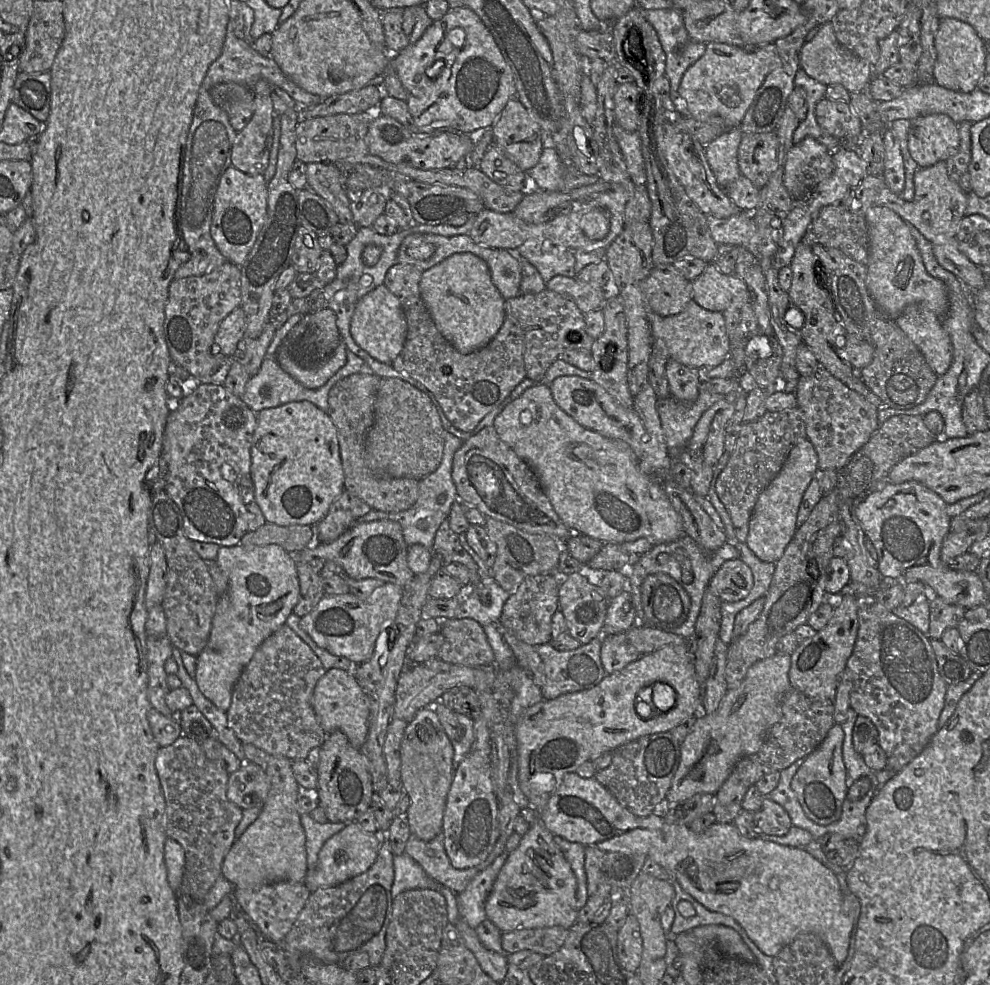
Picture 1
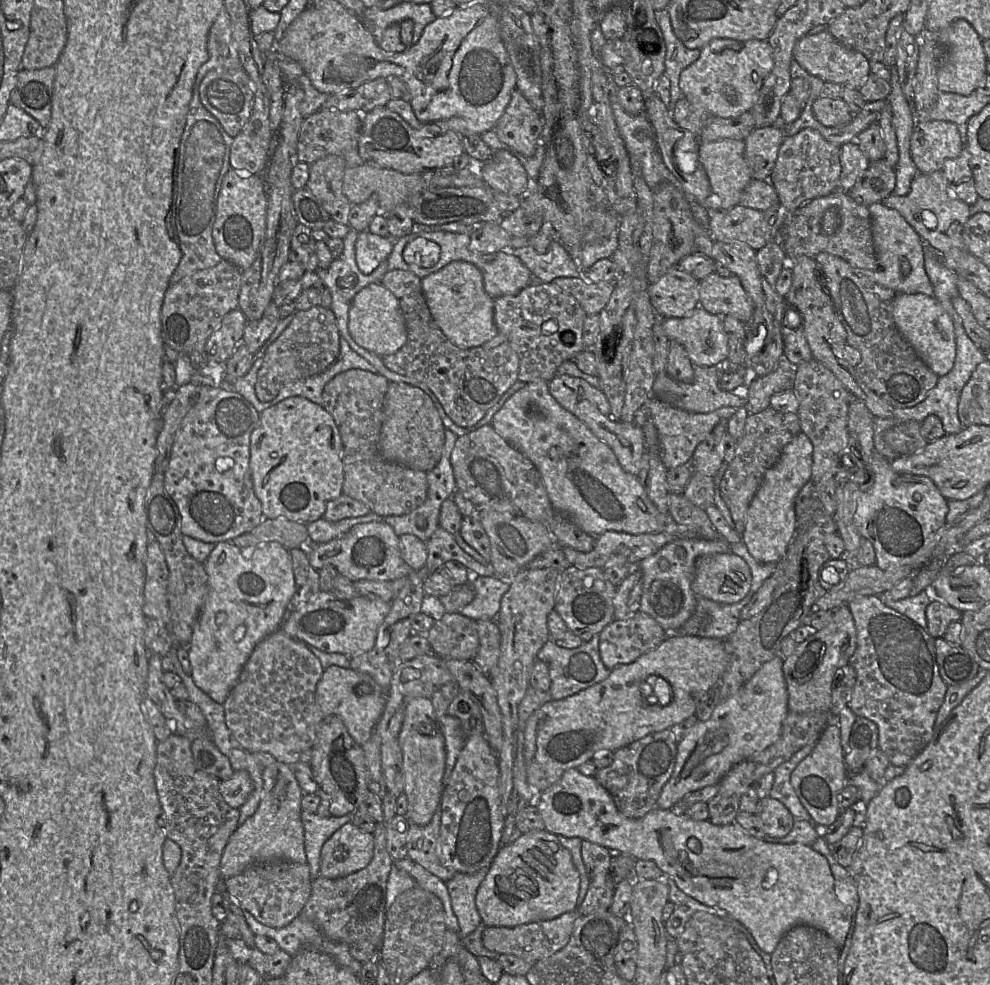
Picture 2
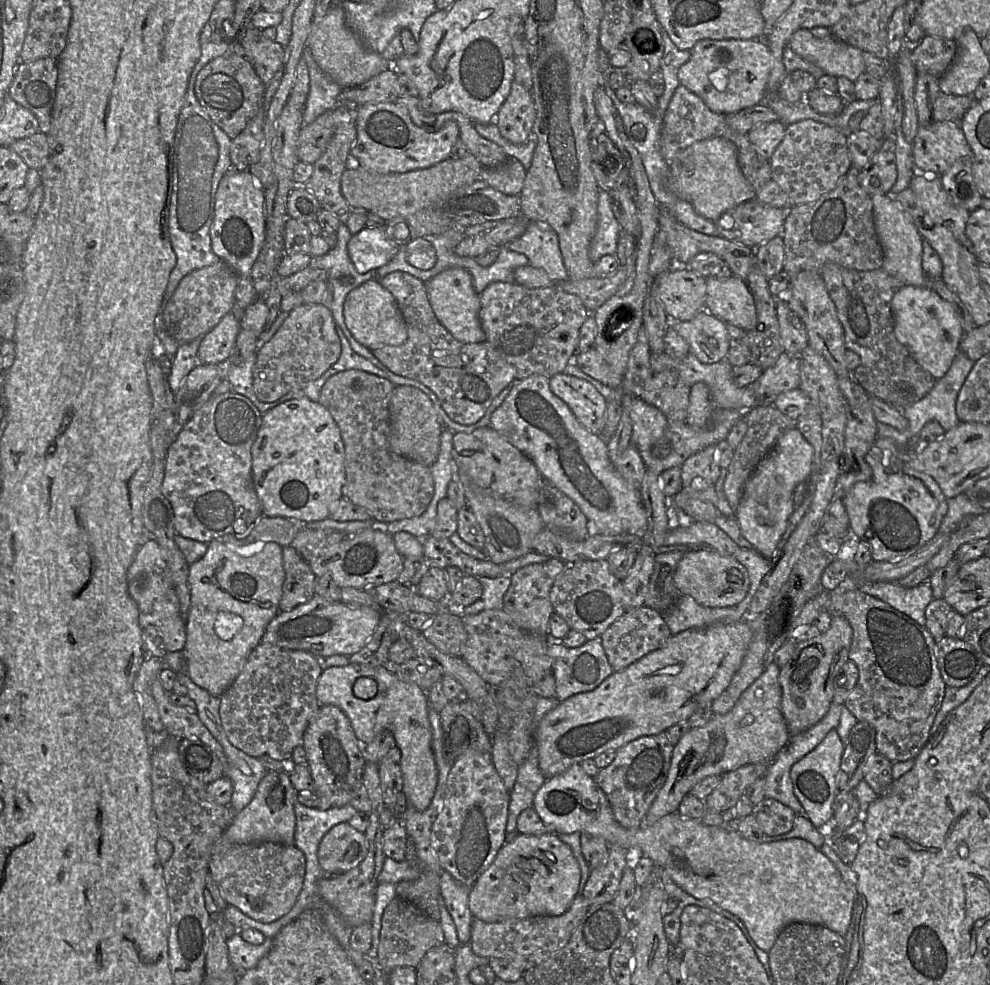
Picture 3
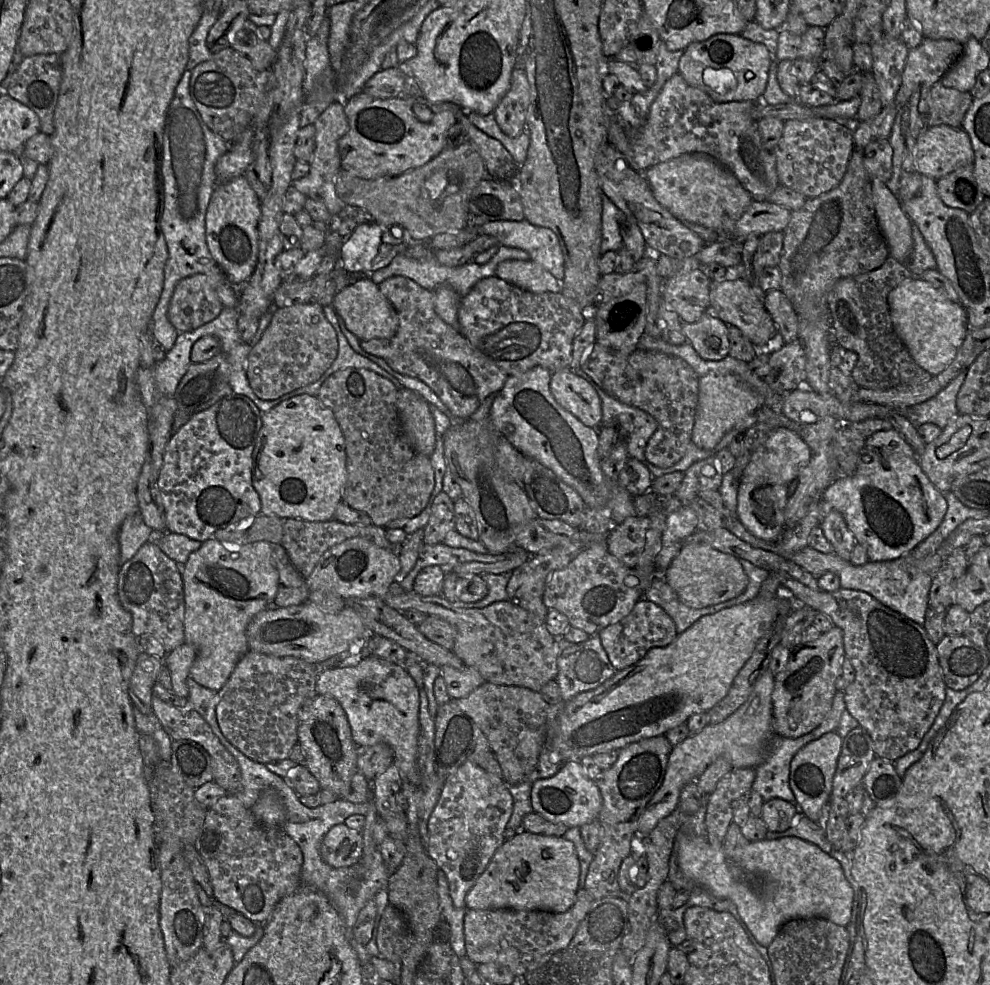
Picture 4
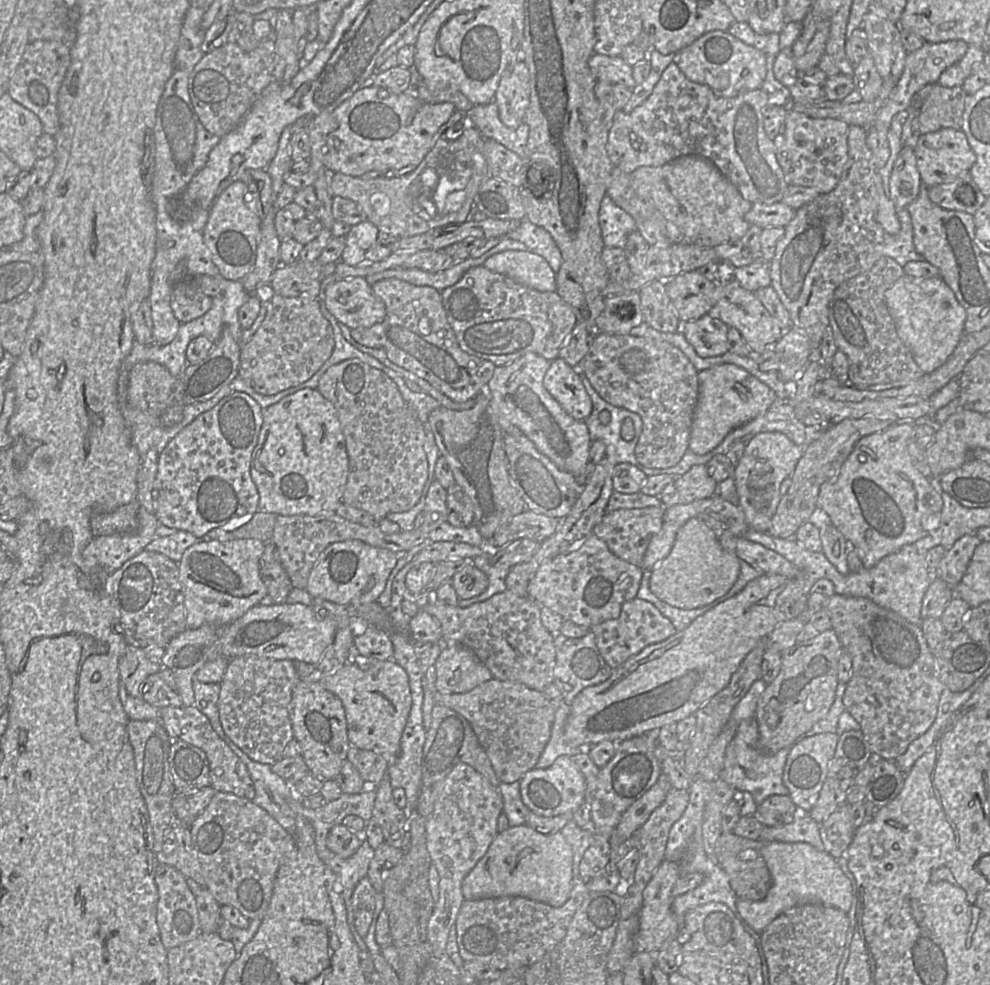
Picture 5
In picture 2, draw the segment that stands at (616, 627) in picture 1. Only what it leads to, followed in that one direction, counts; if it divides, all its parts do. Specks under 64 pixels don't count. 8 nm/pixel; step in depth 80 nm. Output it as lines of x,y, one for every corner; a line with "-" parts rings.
632,567
630,573
617,587
613,600
614,620
631,617
640,609
642,596
642,576
637,567

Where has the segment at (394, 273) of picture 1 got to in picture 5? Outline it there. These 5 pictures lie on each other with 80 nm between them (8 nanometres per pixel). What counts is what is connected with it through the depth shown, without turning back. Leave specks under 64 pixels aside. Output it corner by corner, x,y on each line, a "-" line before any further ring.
397,278
379,281
372,285
372,289
385,304
386,316
382,322
371,327
352,329
351,335
356,342
366,347
384,349
392,363
423,378
453,402
464,403
486,391
496,365
461,349
438,290

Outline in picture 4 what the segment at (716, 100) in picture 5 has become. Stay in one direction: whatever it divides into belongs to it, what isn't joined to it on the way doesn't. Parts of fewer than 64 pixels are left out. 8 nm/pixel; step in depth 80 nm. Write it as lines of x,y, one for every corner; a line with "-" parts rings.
679,73
674,74
666,81
652,103
644,125
636,131
628,130
634,157
634,170
644,173
651,166
676,158
684,153
705,153
726,166
755,201
767,201
780,182
773,151
769,151
763,146
758,122
751,116
755,105
756,103
753,101
717,103
704,91
687,84

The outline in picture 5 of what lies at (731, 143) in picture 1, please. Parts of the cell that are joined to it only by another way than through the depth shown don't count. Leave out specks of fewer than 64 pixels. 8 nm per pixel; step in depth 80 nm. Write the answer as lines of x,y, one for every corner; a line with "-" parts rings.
685,155
662,166
640,167
629,175
636,195
645,201
652,202
665,219
683,235
683,240
675,244
715,247
724,242
741,240
751,226
744,216
753,204
745,200
737,187
720,172
712,161
705,157

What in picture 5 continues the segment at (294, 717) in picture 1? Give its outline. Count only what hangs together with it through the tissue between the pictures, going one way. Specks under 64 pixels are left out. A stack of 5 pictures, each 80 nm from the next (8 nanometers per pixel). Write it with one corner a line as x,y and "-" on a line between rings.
244,655
230,659
222,682
218,699
218,711
222,727
227,736
254,761
272,765
284,757
284,749
294,739
289,717
289,704
295,686
301,681
293,661
274,660
255,655

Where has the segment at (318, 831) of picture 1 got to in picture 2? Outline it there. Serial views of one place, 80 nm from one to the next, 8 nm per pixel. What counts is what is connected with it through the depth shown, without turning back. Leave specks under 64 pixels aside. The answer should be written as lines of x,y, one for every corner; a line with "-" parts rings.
301,811
304,829
304,850
309,866
311,886
320,877
320,852
323,844
346,823
352,823
354,812
340,817
320,817
316,813

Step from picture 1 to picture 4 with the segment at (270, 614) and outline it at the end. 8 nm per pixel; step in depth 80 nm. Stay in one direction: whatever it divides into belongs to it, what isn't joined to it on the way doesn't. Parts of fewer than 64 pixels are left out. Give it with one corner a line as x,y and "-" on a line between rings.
210,538
190,554
181,568
185,598
185,642
196,649
197,658
190,676
200,685
220,691
226,684
240,659
250,651
247,627
256,614
277,607
274,602
279,573
272,558
272,543
256,541
248,544
227,543

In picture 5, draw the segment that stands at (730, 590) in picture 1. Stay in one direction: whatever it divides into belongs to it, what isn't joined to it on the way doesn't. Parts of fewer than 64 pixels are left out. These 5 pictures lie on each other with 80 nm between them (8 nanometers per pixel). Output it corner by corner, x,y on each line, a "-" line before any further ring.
700,518
689,519
677,532
670,553
651,569
649,588
663,602
684,610
712,603
729,592
740,573
740,559
725,550

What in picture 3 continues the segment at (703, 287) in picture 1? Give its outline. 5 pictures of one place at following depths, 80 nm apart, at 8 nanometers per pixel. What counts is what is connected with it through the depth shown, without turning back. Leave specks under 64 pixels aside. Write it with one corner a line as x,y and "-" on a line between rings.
736,275
727,279
706,278
705,309
726,324
745,331
757,325
753,294
747,282

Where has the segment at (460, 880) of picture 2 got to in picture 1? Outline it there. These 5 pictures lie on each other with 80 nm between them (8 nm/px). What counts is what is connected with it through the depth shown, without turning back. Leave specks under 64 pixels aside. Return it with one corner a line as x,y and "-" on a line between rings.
505,851
498,856
490,866
470,881
465,890
456,893
459,915
474,929
488,919
485,912
485,902
508,853

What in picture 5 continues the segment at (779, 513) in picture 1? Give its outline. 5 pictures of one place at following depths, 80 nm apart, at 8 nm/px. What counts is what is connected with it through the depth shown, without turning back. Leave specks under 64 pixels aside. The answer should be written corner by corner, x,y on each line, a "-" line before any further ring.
761,432
746,442
732,476
739,497
738,505
744,512
750,530
768,532
782,497
780,485
791,476
802,455
803,448
780,432

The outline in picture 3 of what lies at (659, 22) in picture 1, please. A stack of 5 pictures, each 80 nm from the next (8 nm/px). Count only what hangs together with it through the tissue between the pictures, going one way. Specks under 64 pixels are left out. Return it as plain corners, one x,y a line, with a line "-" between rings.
662,26
660,27
660,33
661,33
661,37
663,40
663,46
664,46
663,55
660,60
660,71
662,72
663,79
664,79
664,92
658,98
658,106
655,110
655,116
661,118
661,130
662,130
663,115
671,101
671,98
676,88
680,85
679,79
678,79
678,71
680,67
689,60
691,56
691,51
690,50
679,50
674,45
674,43
671,41
667,31

